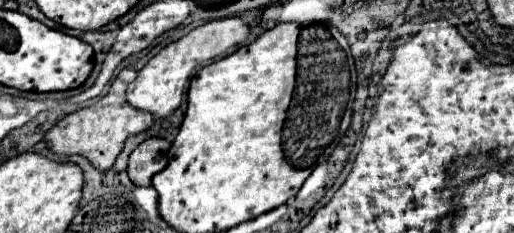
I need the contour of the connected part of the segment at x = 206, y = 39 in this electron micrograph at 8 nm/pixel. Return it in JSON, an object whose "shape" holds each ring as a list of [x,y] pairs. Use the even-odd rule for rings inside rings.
{"shape":[[[244,18],[214,20],[214,22],[208,22],[208,24],[192,30],[188,36],[184,36],[178,42],[172,42],[166,48],[162,48],[138,72],[136,80],[128,86],[128,92],[126,92],[128,104],[138,108],[138,110],[150,112],[158,118],[168,118],[180,106],[192,74],[198,68],[202,68],[206,62],[212,62],[212,60],[218,60],[218,58],[226,56],[230,50],[234,50],[234,46],[242,44],[248,38],[248,34],[250,34],[250,28],[244,22]]]}

